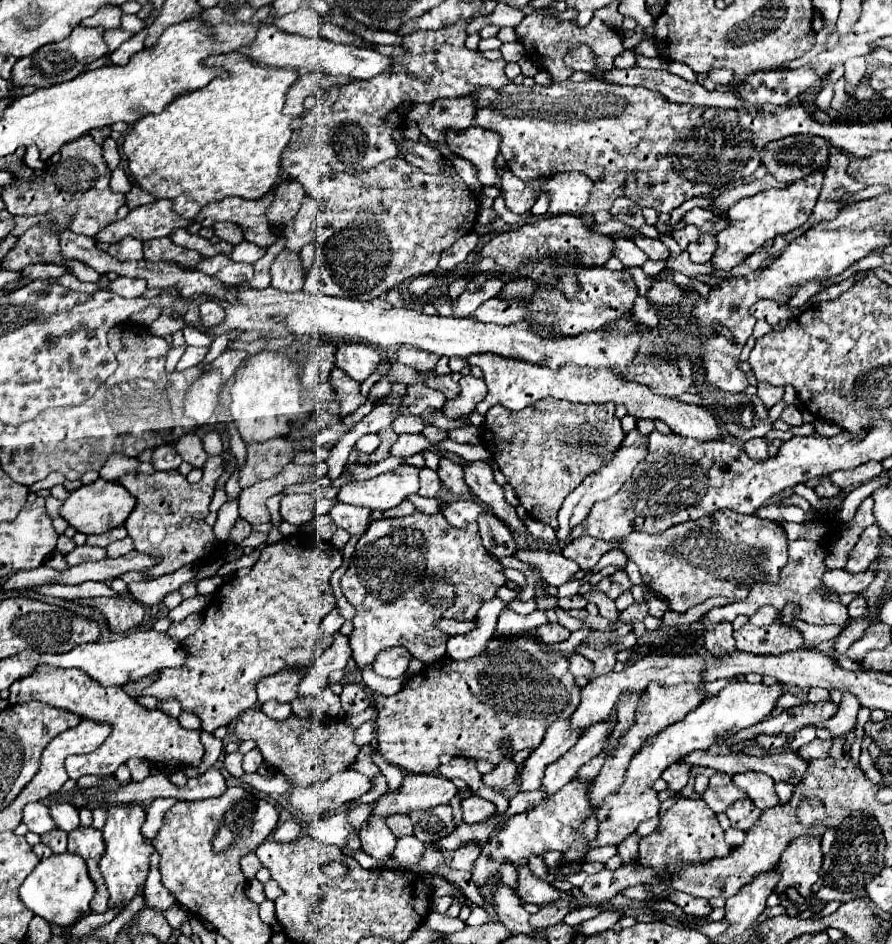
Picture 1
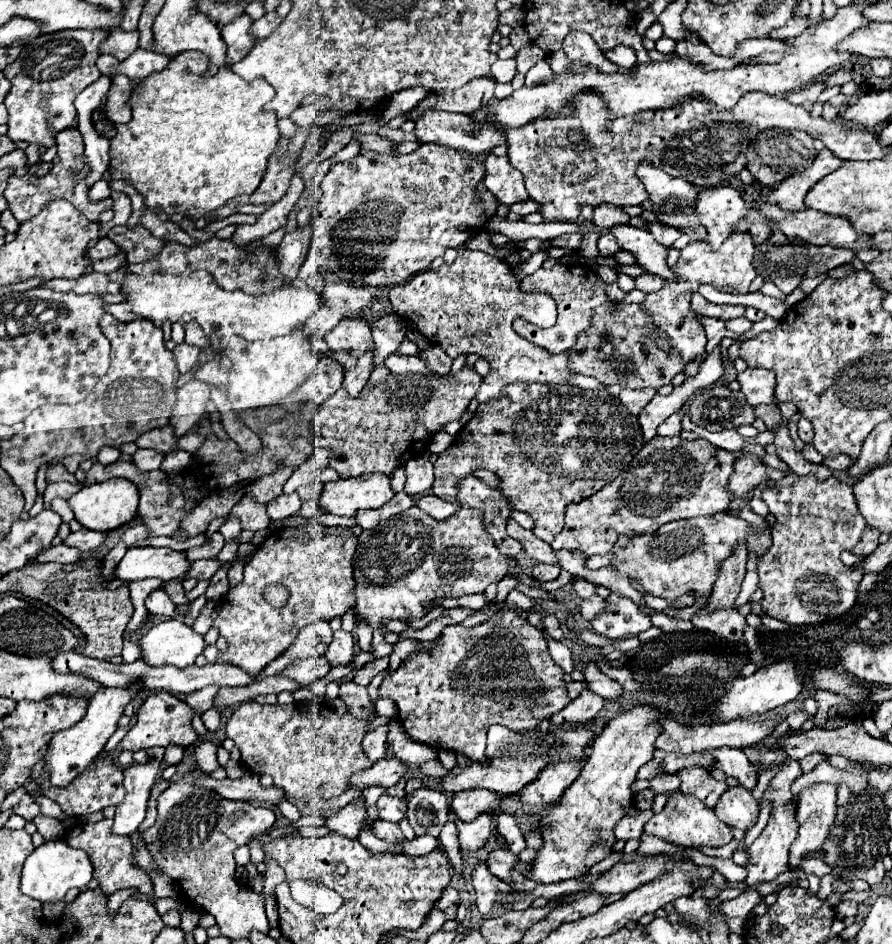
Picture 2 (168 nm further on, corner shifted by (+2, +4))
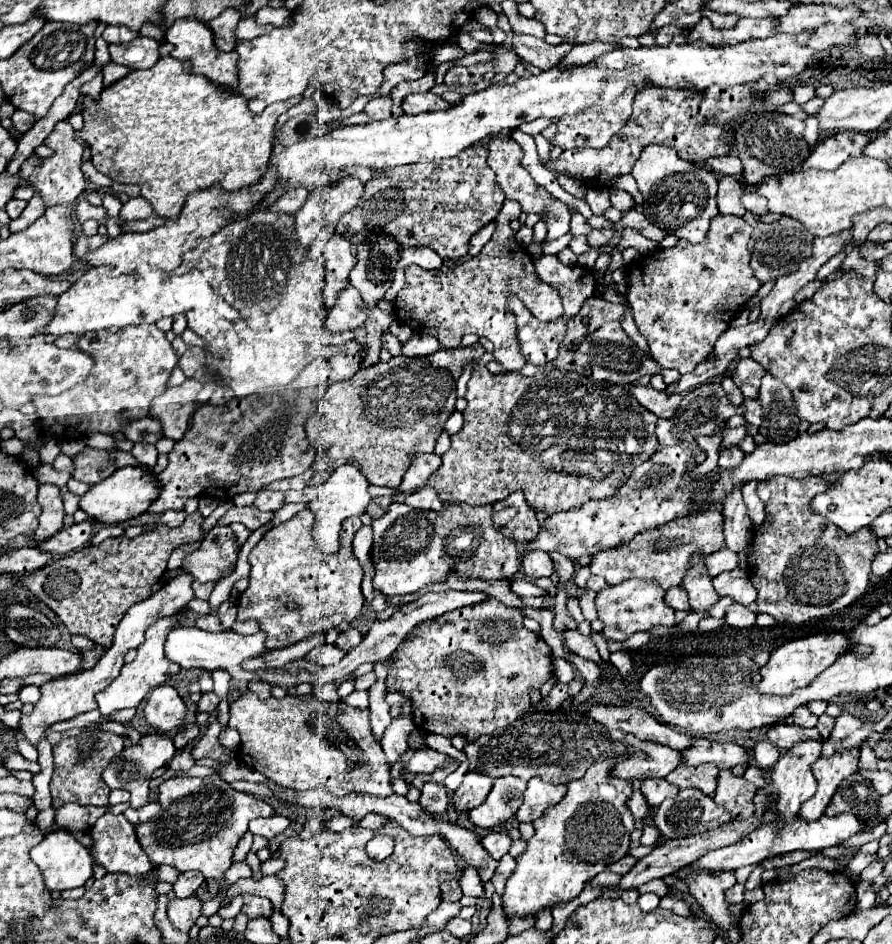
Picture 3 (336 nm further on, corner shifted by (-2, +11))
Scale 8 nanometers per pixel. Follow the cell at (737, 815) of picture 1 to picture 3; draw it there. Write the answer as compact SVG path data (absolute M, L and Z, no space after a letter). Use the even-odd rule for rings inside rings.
M720 771L714 801L724 805L734 819L748 819L754 815L756 787L744 777L732 775L732 771Z

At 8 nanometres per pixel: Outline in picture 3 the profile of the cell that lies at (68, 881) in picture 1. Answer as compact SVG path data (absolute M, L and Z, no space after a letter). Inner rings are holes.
M64 829L46 835L42 843L38 843L32 849L32 861L44 873L48 891L64 891L64 889L82 887L92 877L92 855L74 839L70 831L64 831Z

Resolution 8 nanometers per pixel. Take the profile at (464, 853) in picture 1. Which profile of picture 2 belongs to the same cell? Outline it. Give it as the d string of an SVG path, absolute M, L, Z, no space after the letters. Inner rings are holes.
M488 812L488 814L478 816L472 822L458 822L460 852L464 856L480 850L486 844L488 836L492 834L492 818L494 818L494 812Z

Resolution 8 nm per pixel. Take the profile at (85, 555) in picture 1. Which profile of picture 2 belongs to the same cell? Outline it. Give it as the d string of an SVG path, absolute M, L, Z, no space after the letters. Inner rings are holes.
M58 544L52 546L48 550L42 550L38 554L38 562L60 562L60 564L70 564L70 562L78 562L84 558L84 552L80 552L78 548L66 546L66 544Z

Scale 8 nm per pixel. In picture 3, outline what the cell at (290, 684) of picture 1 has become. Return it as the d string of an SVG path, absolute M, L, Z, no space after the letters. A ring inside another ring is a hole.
M324 643L324 645L318 645L318 647L314 647L308 655L306 655L306 659L308 661L314 661L314 663L320 663L320 665L334 665L334 663L338 663L338 661L342 661L342 657L344 657L346 653L338 647L338 645L328 645L328 643Z

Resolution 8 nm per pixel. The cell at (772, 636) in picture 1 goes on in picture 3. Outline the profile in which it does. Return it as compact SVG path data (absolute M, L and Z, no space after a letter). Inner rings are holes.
M692 557L692 569L688 569L688 573L684 575L684 589L688 591L690 607L694 611L708 609L718 601L718 593L712 587L702 557Z

